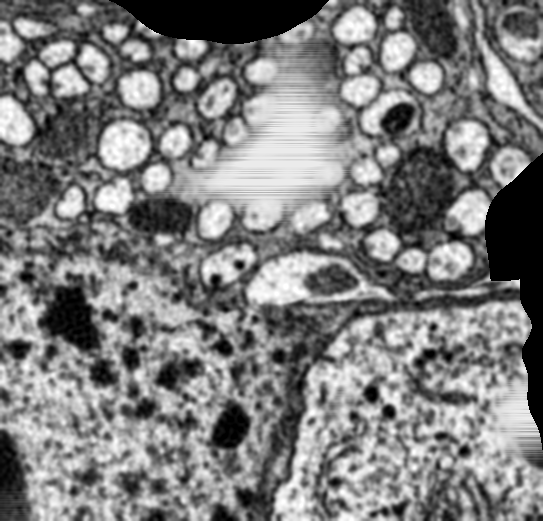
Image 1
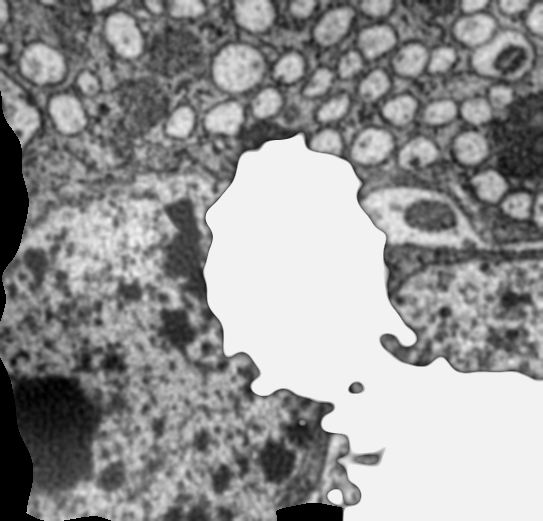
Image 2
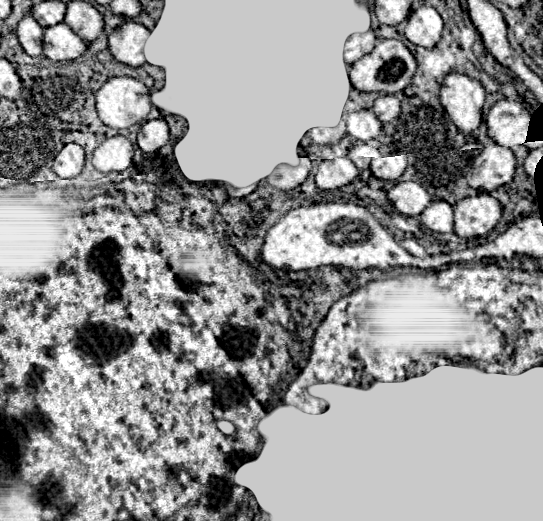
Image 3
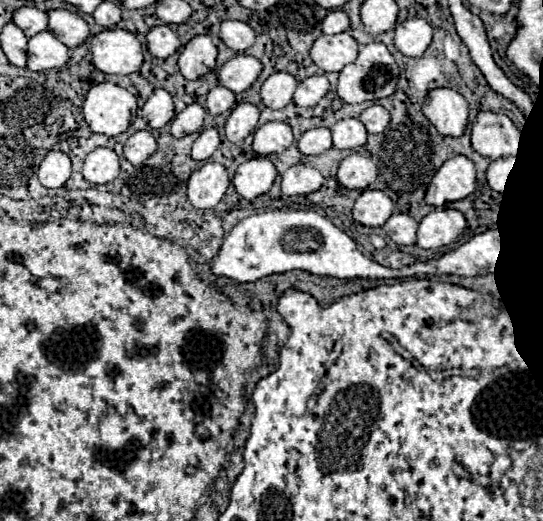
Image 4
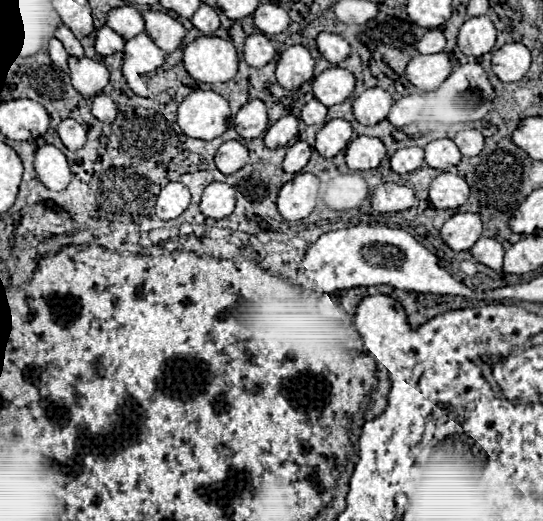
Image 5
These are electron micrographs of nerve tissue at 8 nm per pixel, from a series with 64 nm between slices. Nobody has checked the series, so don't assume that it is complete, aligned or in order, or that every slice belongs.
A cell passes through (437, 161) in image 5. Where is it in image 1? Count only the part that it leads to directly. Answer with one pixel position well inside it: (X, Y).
(366, 172)

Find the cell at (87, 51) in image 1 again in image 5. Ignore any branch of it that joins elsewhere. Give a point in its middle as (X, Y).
(167, 33)

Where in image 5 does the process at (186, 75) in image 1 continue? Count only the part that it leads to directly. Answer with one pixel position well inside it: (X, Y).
(259, 50)

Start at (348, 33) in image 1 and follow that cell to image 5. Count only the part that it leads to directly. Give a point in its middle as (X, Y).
(431, 7)

